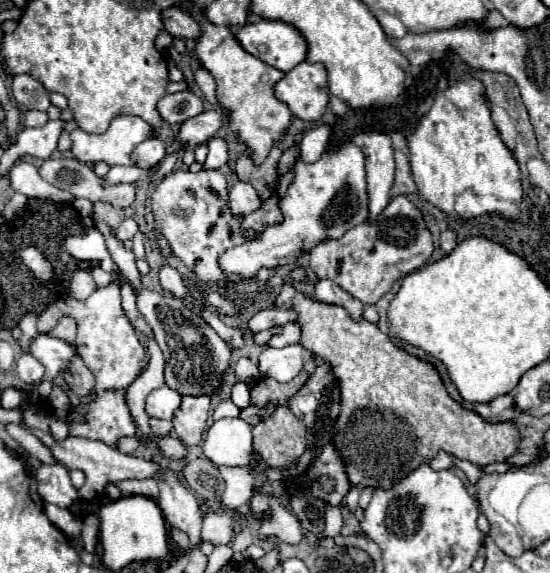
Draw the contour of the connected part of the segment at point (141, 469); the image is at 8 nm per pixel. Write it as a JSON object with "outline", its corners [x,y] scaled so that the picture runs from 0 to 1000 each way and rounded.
{"outline":[[[47,710],[44,714],[44,735],[40,745],[51,749],[58,759],[65,759],[95,791],[95,798],[113,808],[124,818],[145,818],[156,825],[156,843],[149,853],[142,853],[142,864],[149,871],[165,871],[176,862],[185,860],[193,843],[218,843],[229,836],[287,836],[302,815],[295,815],[291,808],[280,808],[276,801],[258,801],[258,798],[244,798],[244,794],[229,794],[207,780],[196,780],[185,770],[167,770],[167,766],[153,766],[153,763],[120,763],[116,770],[102,770],[91,756],[91,724],[69,717],[65,710]]]}

